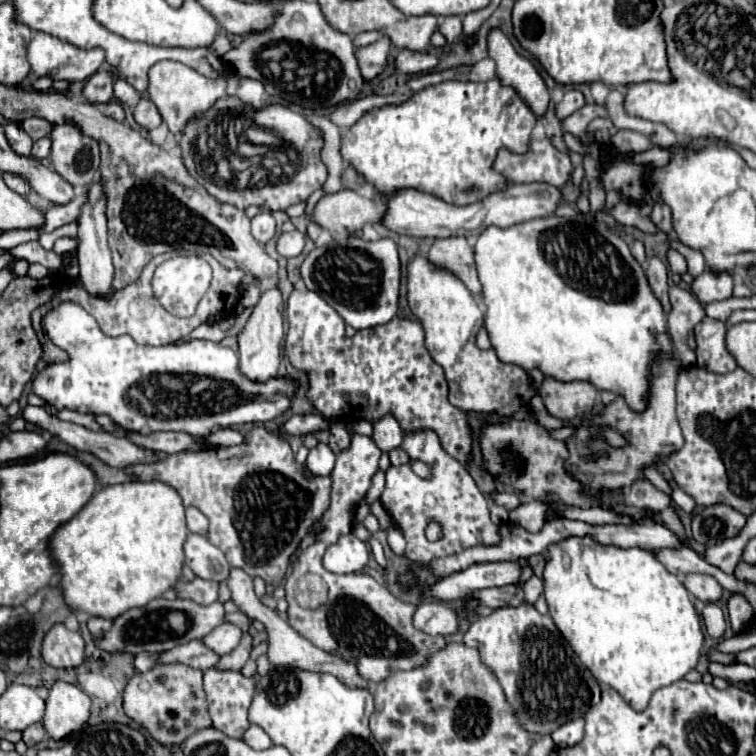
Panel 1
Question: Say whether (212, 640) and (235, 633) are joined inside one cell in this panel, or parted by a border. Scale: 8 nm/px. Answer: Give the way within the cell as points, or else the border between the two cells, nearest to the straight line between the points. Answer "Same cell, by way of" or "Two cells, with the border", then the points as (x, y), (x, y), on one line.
Same cell, by way of (223, 639)

